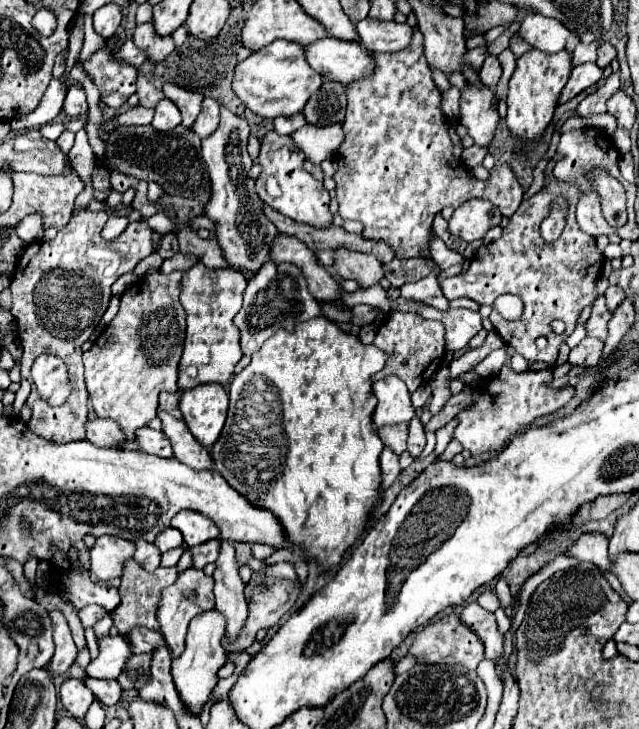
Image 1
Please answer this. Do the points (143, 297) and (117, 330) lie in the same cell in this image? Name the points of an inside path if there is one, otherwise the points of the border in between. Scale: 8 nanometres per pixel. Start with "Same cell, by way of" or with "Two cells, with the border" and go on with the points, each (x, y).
Same cell, by way of (124, 312)

